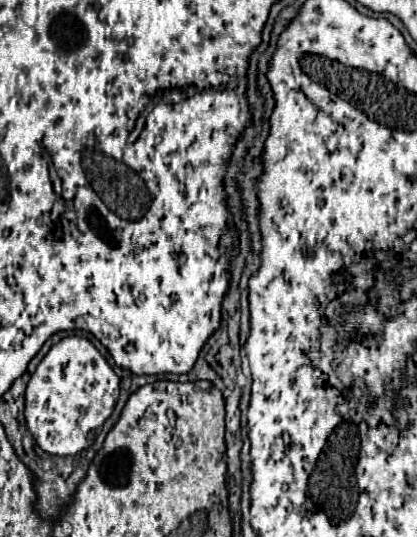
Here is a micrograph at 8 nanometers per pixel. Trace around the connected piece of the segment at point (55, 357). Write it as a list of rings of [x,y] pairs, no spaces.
[[[65,337],[37,365],[25,391],[25,421],[39,443],[51,455],[75,455],[93,445],[120,394],[120,379],[105,357],[85,337]]]

